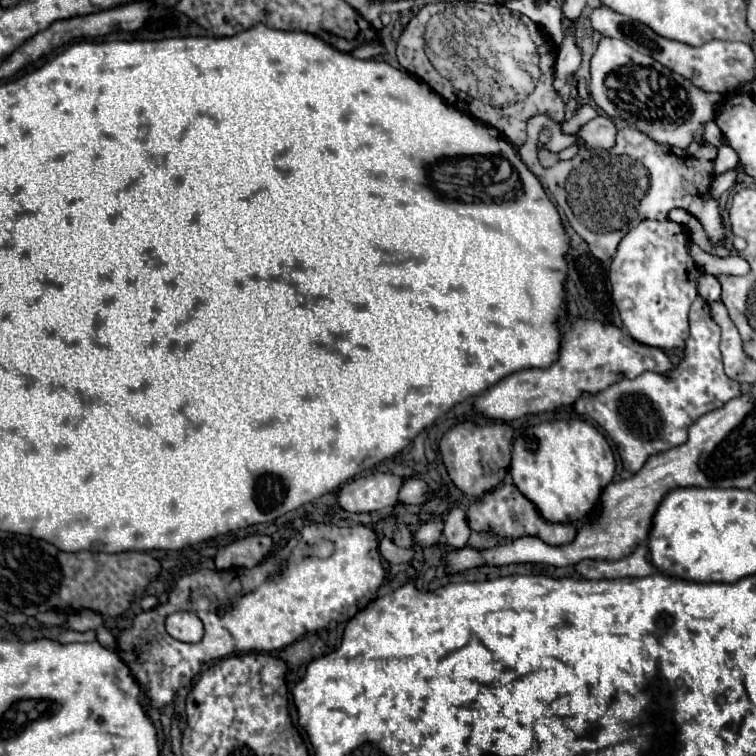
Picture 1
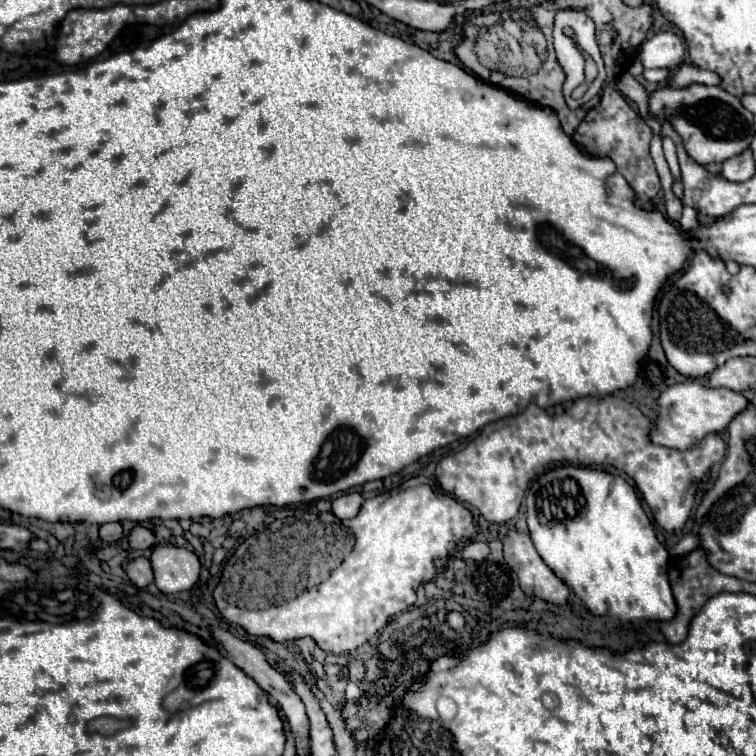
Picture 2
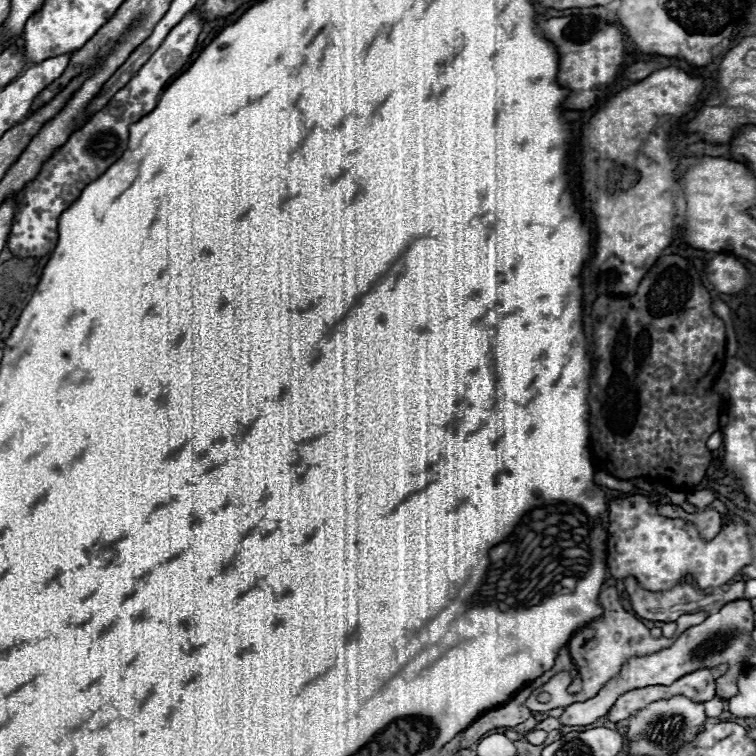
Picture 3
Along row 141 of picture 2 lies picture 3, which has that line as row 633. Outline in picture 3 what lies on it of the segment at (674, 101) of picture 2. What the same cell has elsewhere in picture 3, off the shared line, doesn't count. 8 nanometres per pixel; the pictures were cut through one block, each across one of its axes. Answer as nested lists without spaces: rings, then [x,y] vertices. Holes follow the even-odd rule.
[[[736,600],[728,602],[720,612],[710,614],[702,624],[690,626],[684,634],[678,636],[678,640],[662,648],[654,654],[646,656],[634,656],[630,658],[622,668],[620,674],[604,684],[604,688],[594,696],[584,702],[574,702],[566,708],[566,712],[560,716],[562,726],[580,726],[580,724],[592,724],[600,716],[608,714],[608,710],[614,706],[616,698],[628,690],[634,688],[644,688],[644,686],[654,686],[662,684],[668,686],[676,682],[678,678],[696,672],[700,668],[716,668],[720,664],[744,664],[746,658],[746,642],[750,642],[754,630],[754,610],[750,608],[750,600]]]

